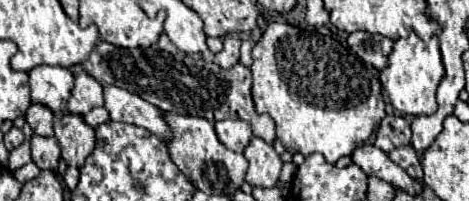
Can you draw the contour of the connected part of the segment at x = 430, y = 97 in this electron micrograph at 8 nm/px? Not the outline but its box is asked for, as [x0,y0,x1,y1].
[380,33,444,117]

